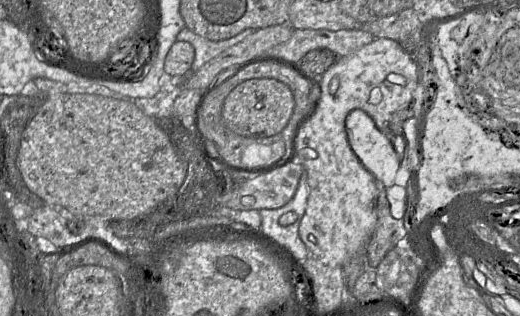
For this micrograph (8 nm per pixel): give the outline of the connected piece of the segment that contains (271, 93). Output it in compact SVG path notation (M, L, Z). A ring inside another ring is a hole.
M253 78L241 82L228 94L221 115L227 127L236 134L265 137L283 131L294 108L295 99L288 85L274 78Z

